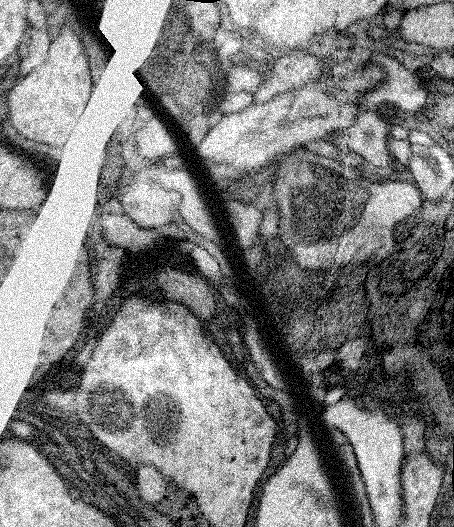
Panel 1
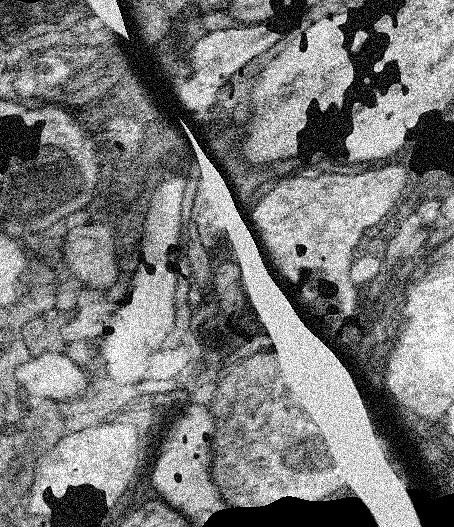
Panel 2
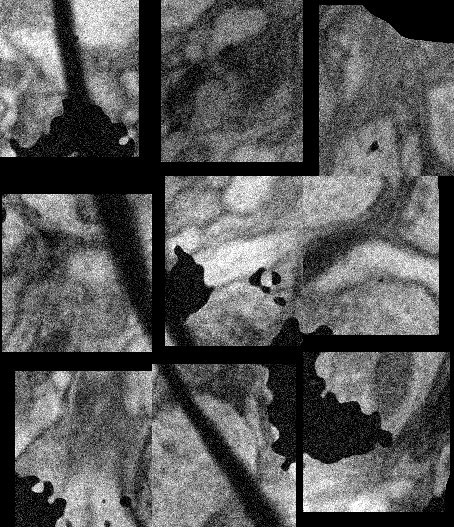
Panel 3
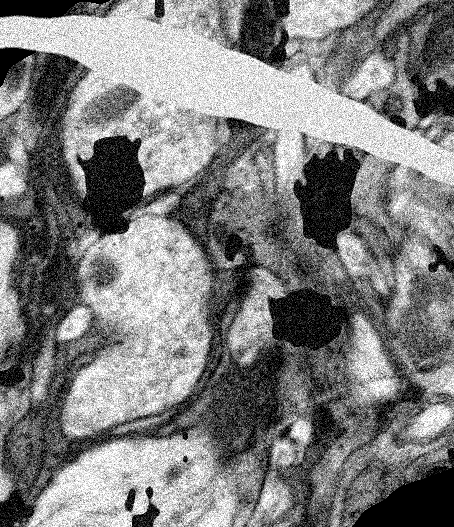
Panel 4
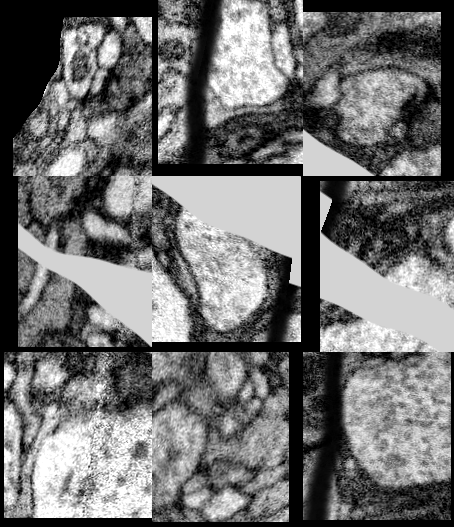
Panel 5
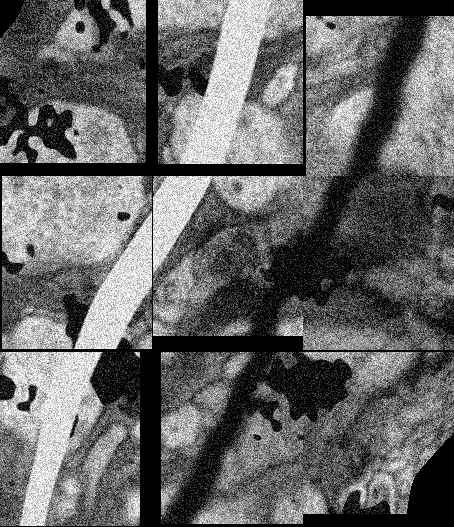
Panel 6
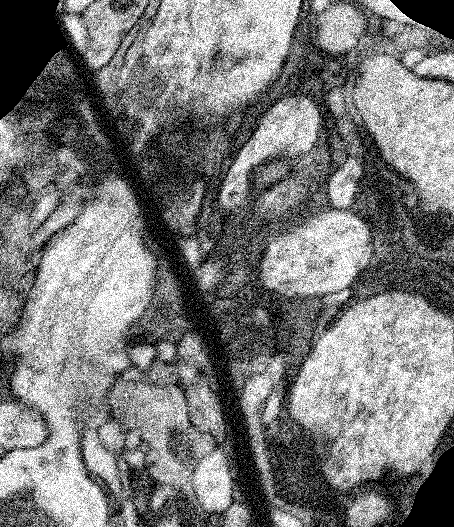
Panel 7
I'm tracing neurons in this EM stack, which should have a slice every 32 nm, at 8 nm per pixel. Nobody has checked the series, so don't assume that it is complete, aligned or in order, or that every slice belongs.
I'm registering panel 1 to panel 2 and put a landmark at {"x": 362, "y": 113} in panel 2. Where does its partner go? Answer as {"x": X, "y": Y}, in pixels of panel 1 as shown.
{"x": 314, "y": 503}

